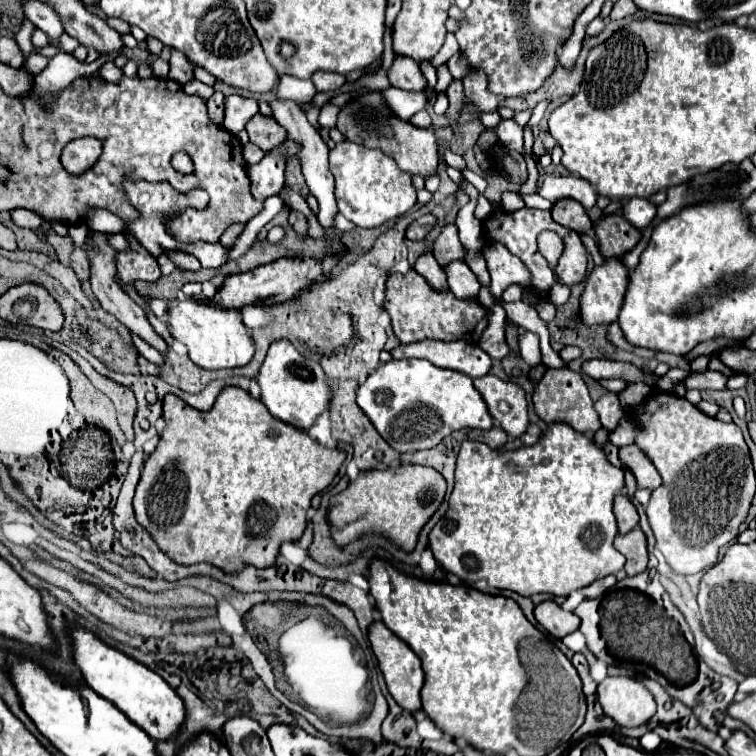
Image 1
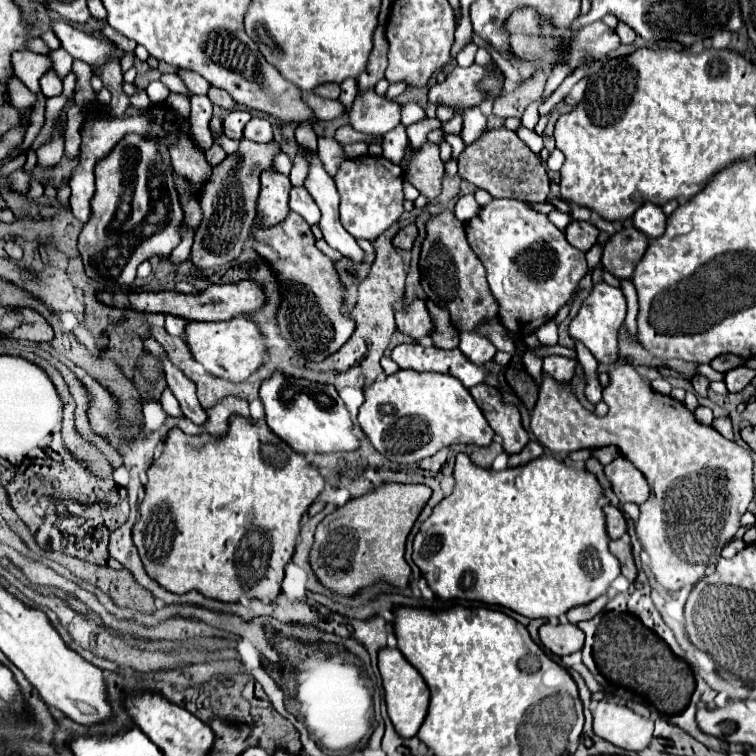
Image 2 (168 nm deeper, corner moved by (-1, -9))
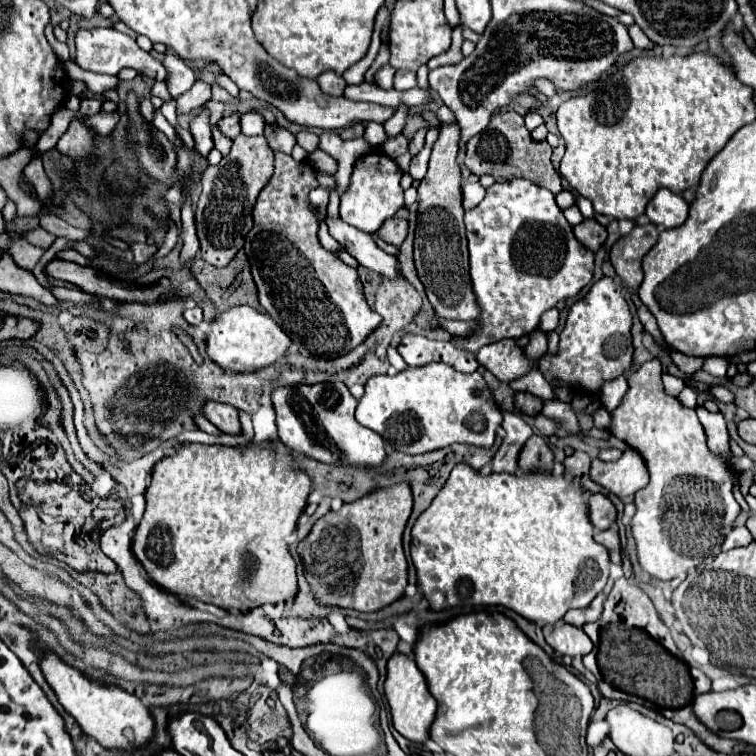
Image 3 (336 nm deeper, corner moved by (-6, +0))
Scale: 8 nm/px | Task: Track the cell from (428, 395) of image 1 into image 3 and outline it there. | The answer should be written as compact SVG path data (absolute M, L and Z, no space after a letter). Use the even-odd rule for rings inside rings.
M429 363L423 367L409 367L397 375L375 375L367 381L365 393L359 399L355 417L361 425L377 431L391 447L407 455L429 453L435 449L443 449L453 443L465 443L475 447L491 447L495 441L495 431L503 421L503 415L495 403L493 389L485 383L481 373L465 375L453 371L453 367L445 363Z

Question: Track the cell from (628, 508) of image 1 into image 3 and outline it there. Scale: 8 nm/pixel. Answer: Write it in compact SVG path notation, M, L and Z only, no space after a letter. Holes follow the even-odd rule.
M595 493L589 497L589 521L593 523L595 529L603 531L603 529L613 527L615 517L617 517L617 509L605 495Z

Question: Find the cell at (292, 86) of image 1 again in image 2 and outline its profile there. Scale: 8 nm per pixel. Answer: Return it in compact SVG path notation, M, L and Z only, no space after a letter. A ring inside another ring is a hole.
M302 92L302 96L318 120L332 120L344 112L344 106L340 104L340 100L326 100L316 96L314 92Z

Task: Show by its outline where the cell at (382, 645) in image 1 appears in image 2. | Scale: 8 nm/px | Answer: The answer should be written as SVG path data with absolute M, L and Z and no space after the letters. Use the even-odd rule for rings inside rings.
M382 648L378 652L378 670L382 676L382 684L384 684L384 698L386 698L386 706L388 706L388 716L392 720L392 724L396 726L396 732L400 736L416 736L422 720L426 716L428 710L428 700L430 700L430 690L424 682L424 678L420 676L420 672L402 656L402 652L398 648Z

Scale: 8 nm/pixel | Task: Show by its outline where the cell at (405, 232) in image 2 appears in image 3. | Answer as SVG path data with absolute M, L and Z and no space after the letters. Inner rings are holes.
M393 217L393 219L387 219L383 225L381 225L381 231L377 231L377 235L391 243L391 245L401 245L407 237L407 221L405 219L399 219L399 217Z

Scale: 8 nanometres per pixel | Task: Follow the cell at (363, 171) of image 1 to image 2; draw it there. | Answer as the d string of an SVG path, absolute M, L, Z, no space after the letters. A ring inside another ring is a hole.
M368 154L344 160L338 166L334 182L340 192L340 222L354 238L374 240L404 214L404 172L384 156Z

